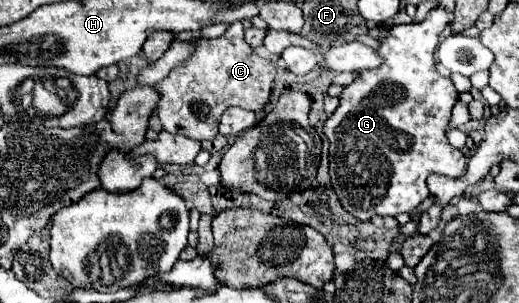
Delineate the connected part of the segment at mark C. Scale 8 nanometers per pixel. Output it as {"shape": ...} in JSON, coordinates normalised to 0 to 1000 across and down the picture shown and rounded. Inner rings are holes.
{"shape":[[[464,73],[445,79],[435,106],[414,125],[380,125],[364,191],[341,211],[326,251],[299,277],[310,304],[303,383],[314,422],[329,442],[353,442],[376,462],[410,462],[426,376],[441,350],[499,370],[514,350],[522,271],[530,264],[530,218],[495,185],[468,132]]]}

